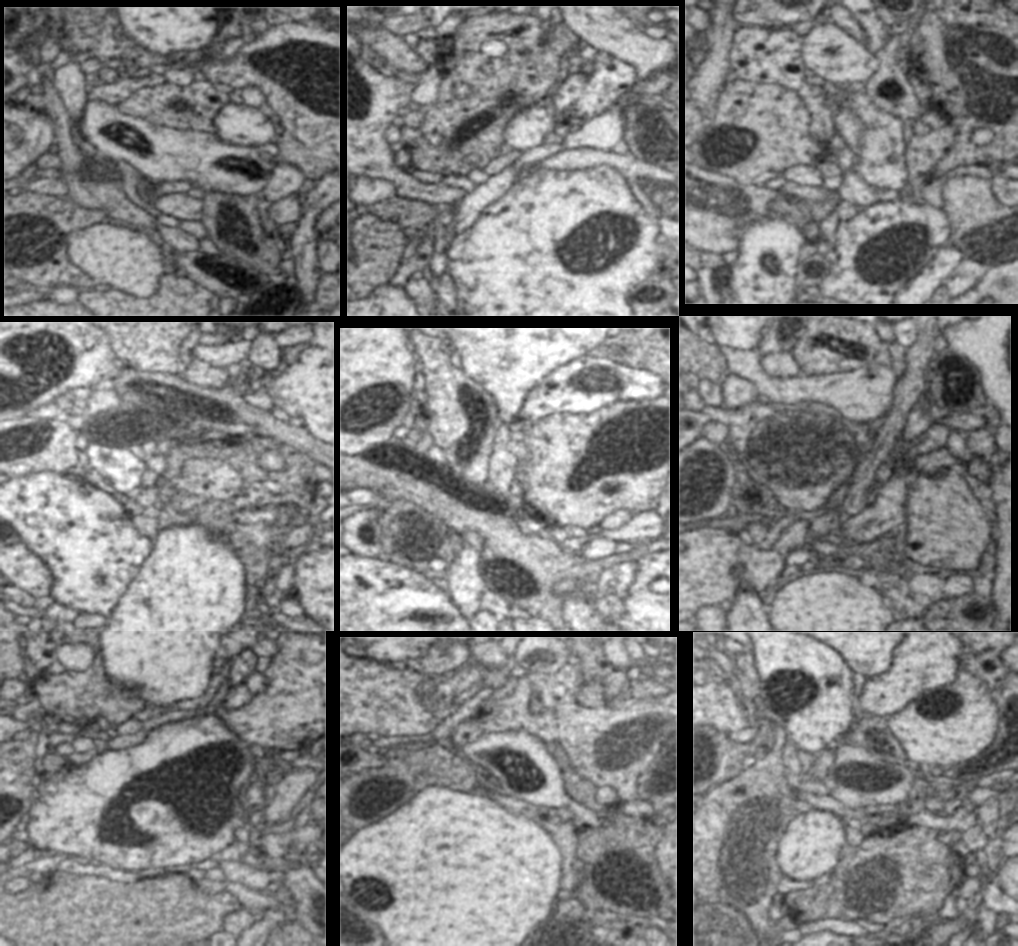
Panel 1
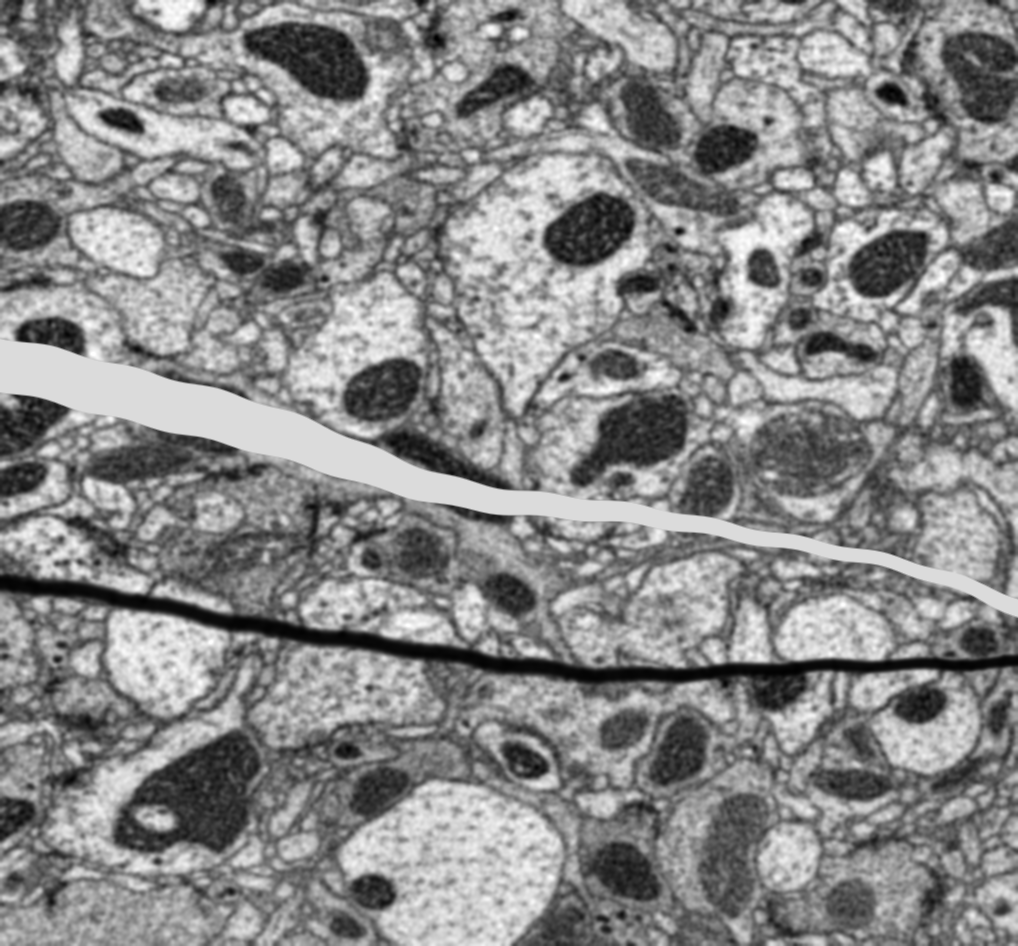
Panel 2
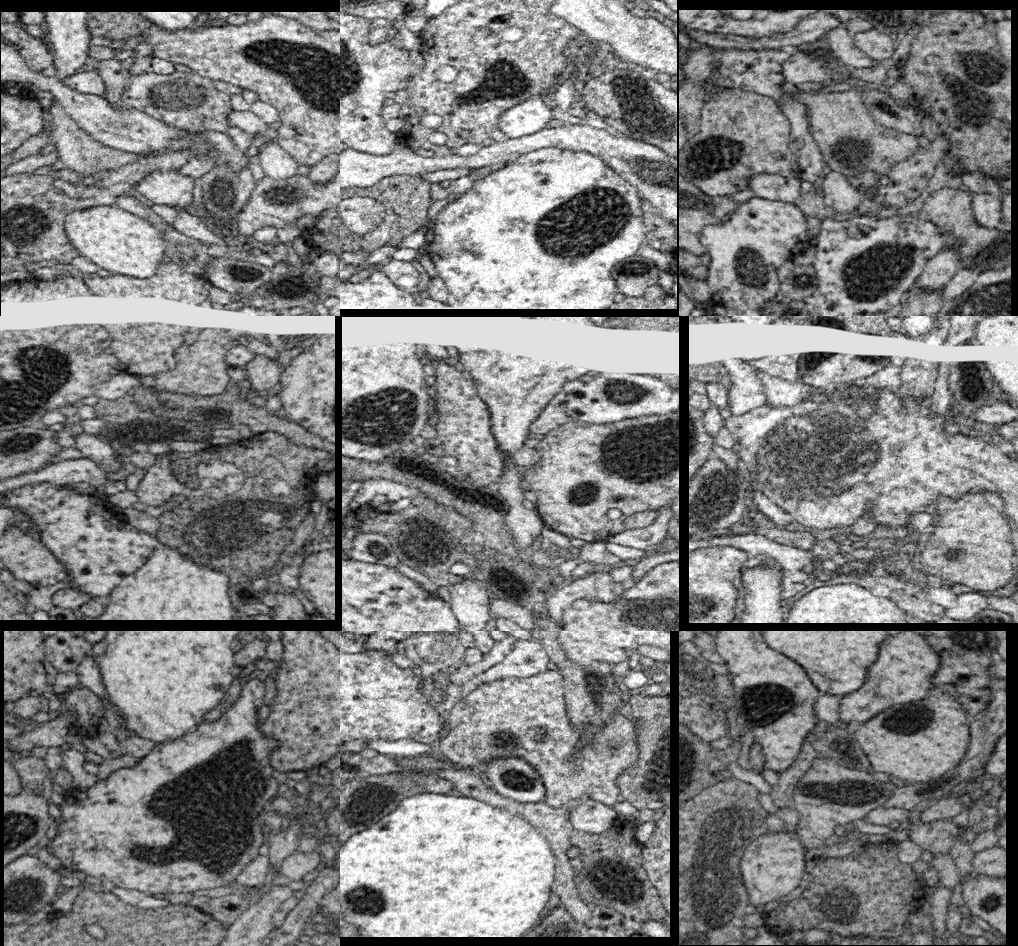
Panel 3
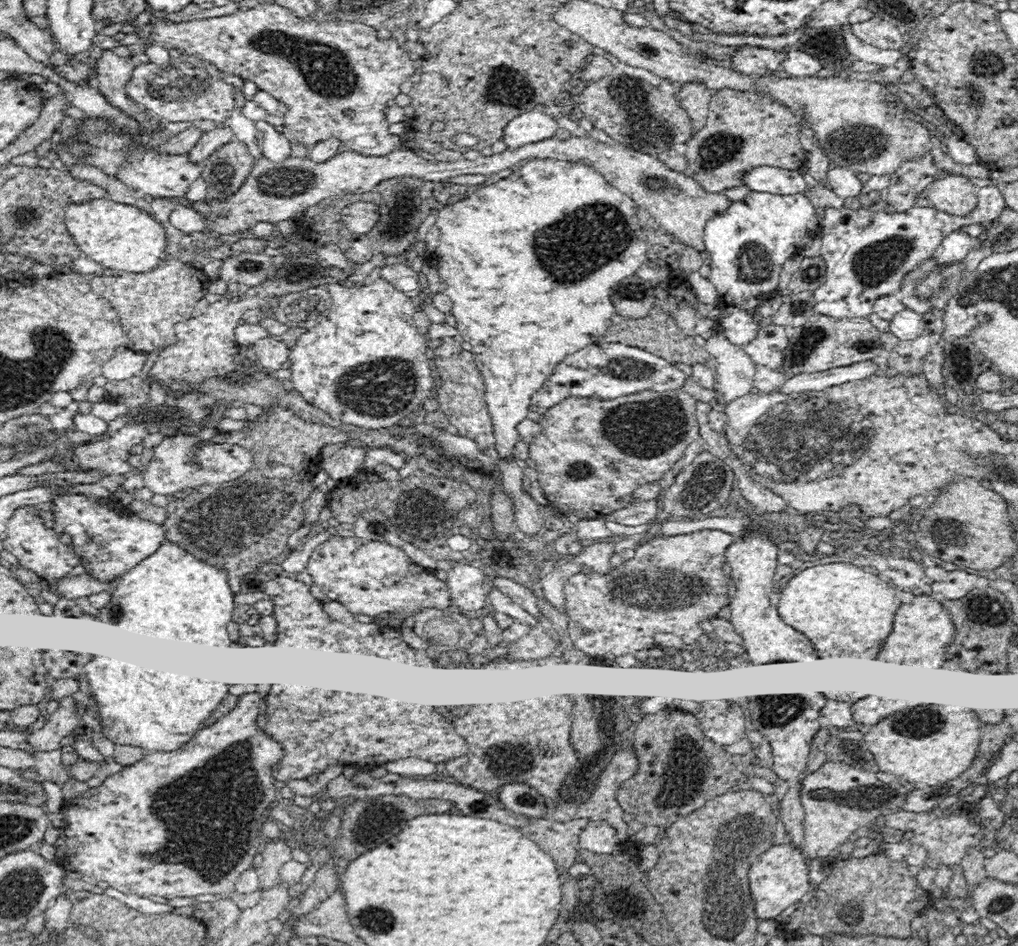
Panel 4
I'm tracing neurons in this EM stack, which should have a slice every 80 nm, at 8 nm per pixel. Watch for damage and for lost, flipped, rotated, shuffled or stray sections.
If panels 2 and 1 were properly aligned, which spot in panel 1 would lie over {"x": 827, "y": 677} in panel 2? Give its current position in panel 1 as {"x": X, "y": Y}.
{"x": 842, "y": 684}

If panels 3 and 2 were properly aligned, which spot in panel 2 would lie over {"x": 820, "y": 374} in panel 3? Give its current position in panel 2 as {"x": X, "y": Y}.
{"x": 812, "y": 371}

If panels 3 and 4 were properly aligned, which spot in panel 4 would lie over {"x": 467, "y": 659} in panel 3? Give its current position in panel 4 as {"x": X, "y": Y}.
{"x": 478, "y": 641}

